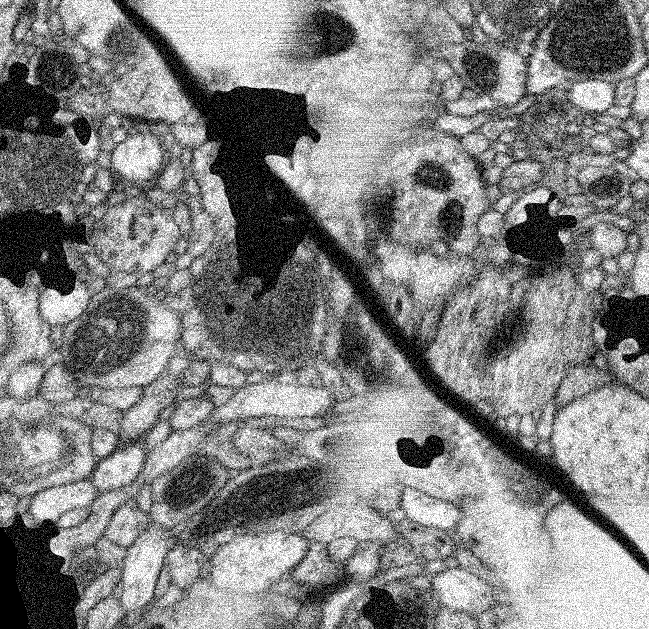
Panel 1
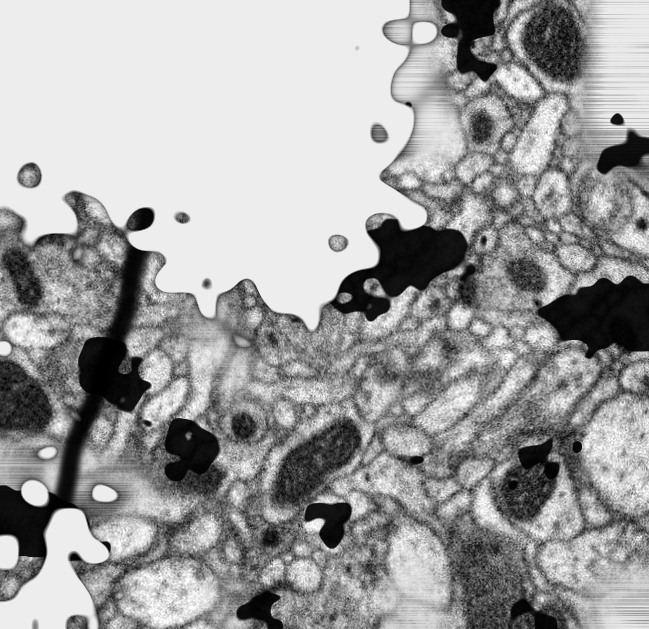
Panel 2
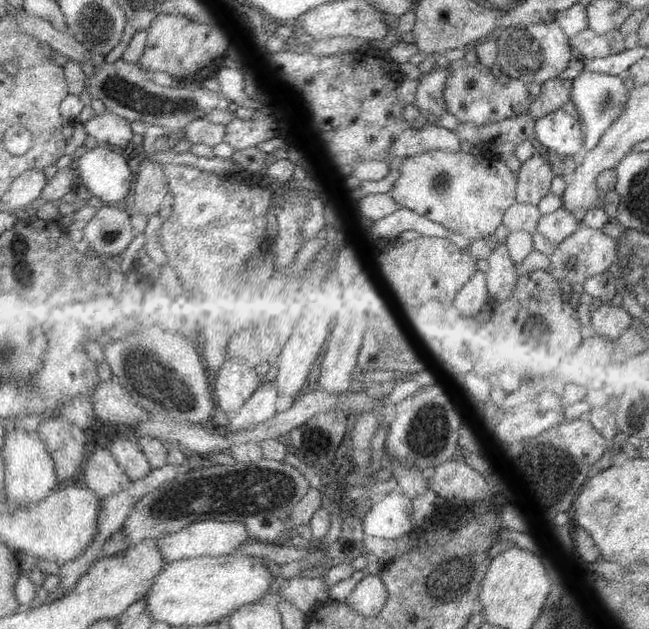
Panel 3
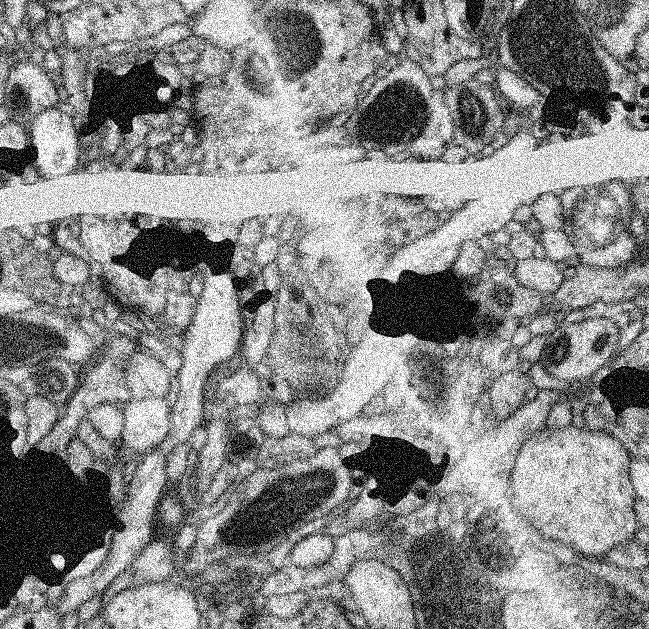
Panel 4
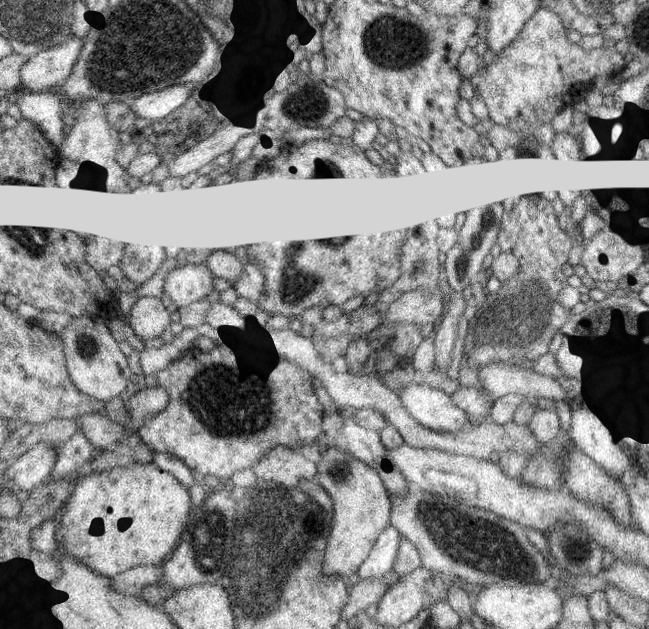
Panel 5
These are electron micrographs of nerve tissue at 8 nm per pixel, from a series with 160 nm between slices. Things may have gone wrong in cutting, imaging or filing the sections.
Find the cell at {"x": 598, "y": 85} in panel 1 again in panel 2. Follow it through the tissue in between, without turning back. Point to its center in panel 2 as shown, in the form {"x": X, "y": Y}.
{"x": 515, "y": 81}

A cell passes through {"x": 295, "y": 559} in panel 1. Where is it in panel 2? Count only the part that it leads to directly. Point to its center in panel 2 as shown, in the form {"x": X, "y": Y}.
{"x": 171, "y": 593}

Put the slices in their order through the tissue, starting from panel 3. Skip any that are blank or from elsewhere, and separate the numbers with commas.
3, 2, 4, 5, 1

